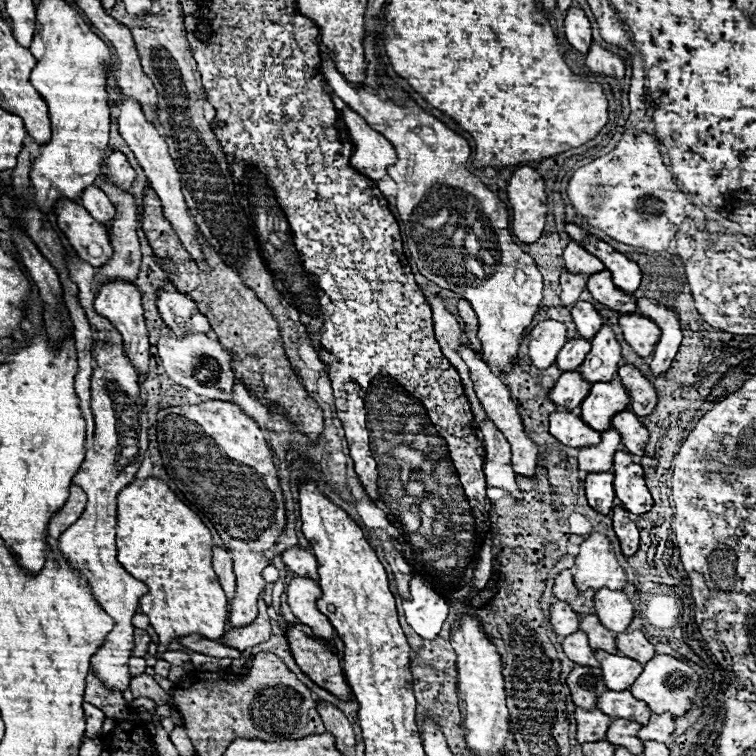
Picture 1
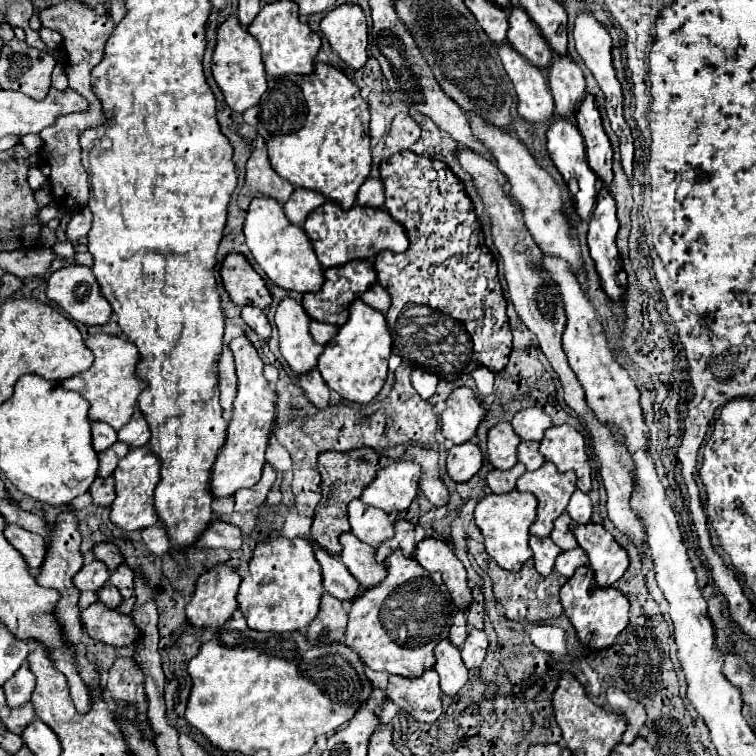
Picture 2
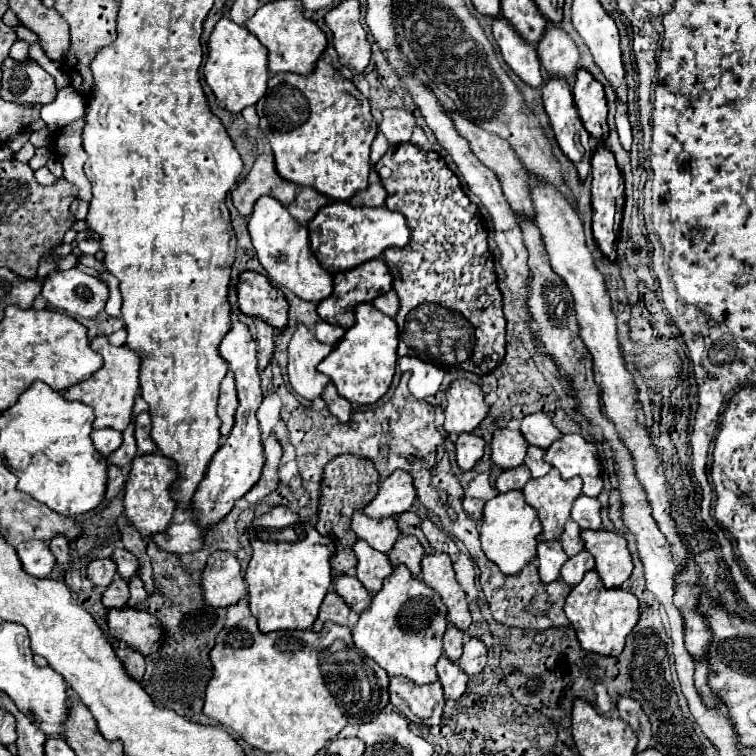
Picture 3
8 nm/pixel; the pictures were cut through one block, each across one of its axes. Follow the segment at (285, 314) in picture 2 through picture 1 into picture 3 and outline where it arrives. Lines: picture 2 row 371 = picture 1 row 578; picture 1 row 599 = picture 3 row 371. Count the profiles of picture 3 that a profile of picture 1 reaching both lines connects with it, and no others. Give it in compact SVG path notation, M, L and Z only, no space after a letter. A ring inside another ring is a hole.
M296 324L288 344L288 380L302 398L320 398L328 376L320 374L316 366L330 354L330 350L332 346L318 342L304 324Z

